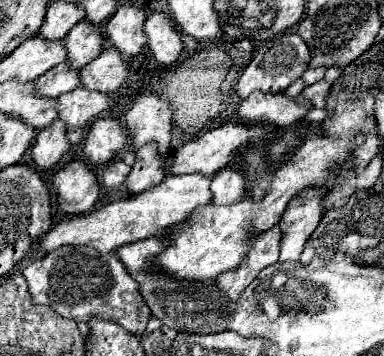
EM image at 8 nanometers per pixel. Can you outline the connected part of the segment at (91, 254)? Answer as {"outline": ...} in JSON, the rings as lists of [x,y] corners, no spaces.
{"outline":[[[83,246],[55,248],[55,252],[49,252],[47,256],[31,262],[23,270],[23,276],[35,304],[47,304],[57,314],[73,318],[77,322],[87,322],[89,318],[103,318],[121,324],[127,332],[139,336],[151,316],[147,304],[141,302],[143,298],[139,296],[137,282],[129,276],[115,252],[101,254],[95,252],[95,248]]]}

